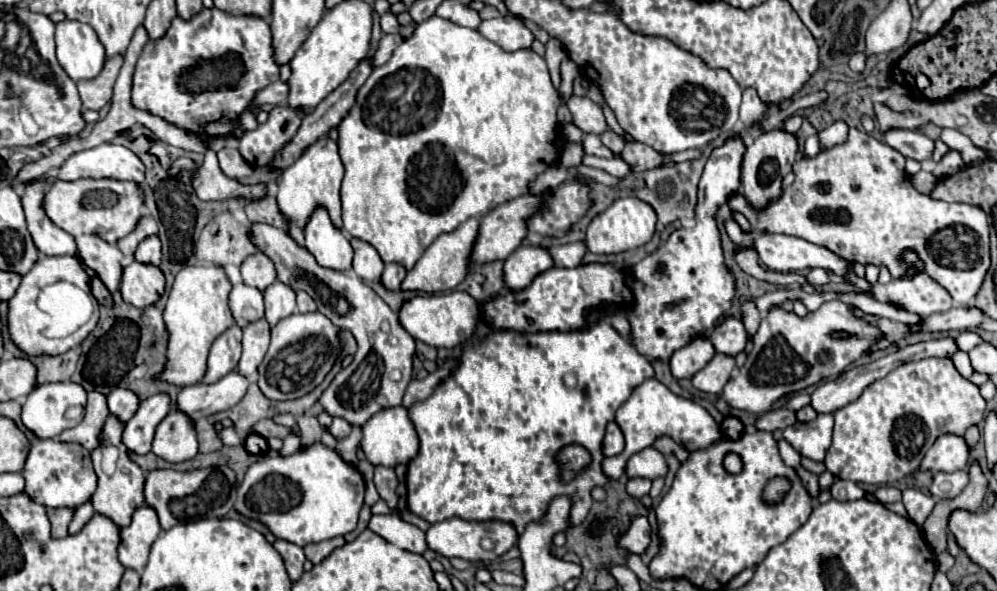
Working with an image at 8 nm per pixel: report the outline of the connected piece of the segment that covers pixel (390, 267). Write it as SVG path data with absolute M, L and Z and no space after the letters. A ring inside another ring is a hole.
M393 262L393 264L387 264L387 266L385 266L385 272L383 272L383 276L381 276L381 282L385 284L385 288L389 288L389 290L397 290L397 288L401 286L405 274L407 274L405 266Z

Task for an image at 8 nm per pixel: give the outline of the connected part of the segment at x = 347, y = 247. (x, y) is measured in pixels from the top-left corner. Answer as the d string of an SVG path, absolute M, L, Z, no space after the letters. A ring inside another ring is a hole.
M317 206L309 222L303 228L305 248L315 256L315 260L331 270L351 268L353 248L339 228L333 226L329 212Z

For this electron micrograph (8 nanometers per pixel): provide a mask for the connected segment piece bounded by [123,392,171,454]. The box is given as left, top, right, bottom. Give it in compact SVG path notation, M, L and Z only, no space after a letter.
M159 392L143 400L137 414L125 424L125 434L123 434L125 446L129 446L131 452L147 454L151 450L153 430L169 410L171 410L171 398L167 392Z

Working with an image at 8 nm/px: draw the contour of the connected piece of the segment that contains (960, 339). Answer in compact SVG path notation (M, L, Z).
M961 332L955 336L955 344L963 352L969 352L973 346L977 346L977 342L981 342L981 336L977 332Z

